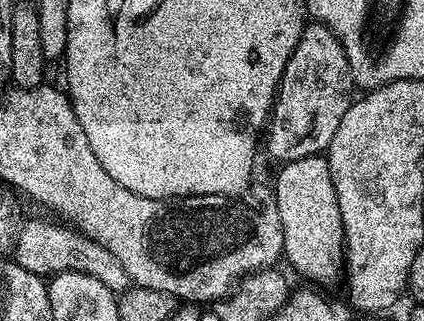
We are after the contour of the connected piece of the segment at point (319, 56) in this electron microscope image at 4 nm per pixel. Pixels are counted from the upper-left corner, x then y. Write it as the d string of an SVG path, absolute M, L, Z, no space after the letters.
M310 21L287 60L277 97L273 100L263 150L277 164L294 162L312 154L324 155L331 140L335 140L335 132L339 132L343 116L347 116L351 101L349 93L354 93L354 90L353 73L343 44L325 23Z

